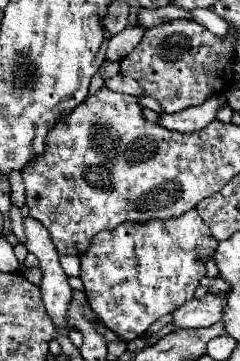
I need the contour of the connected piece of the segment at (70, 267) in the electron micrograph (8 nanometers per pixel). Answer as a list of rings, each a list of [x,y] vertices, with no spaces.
[[[61,257],[61,267],[69,277],[79,277],[79,257]]]

